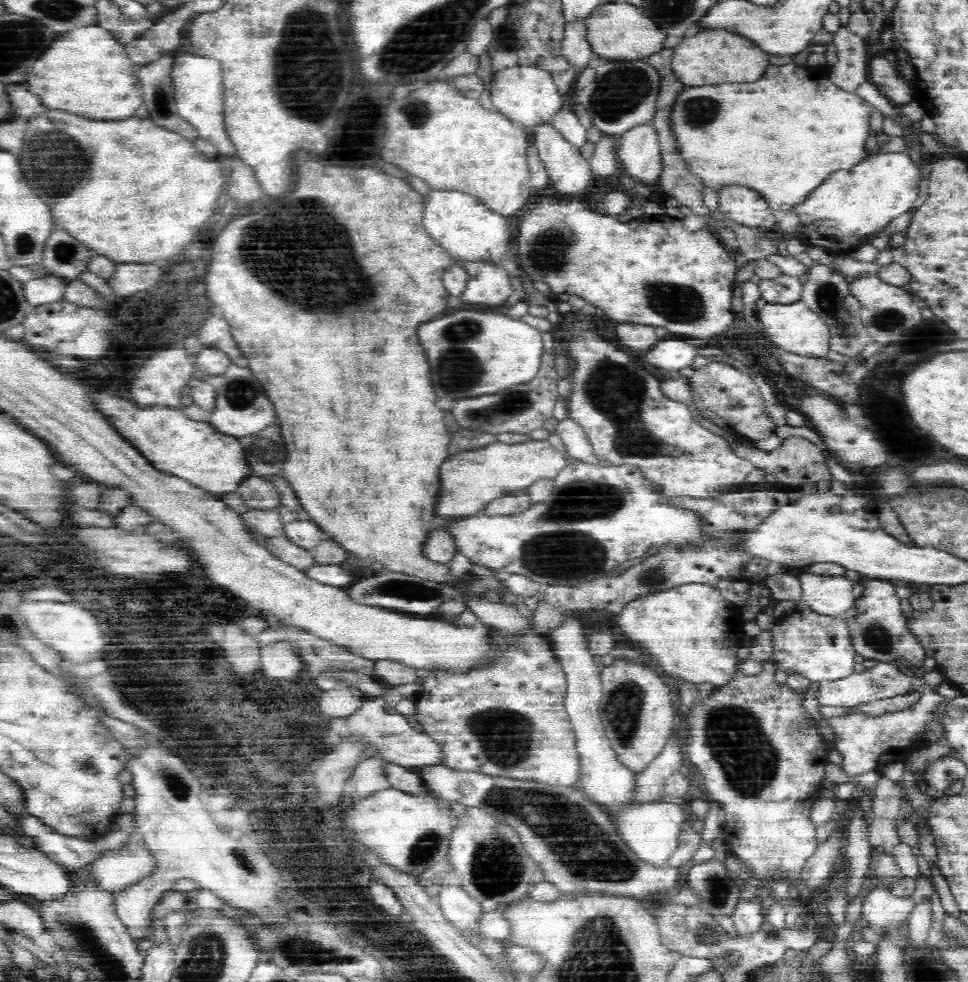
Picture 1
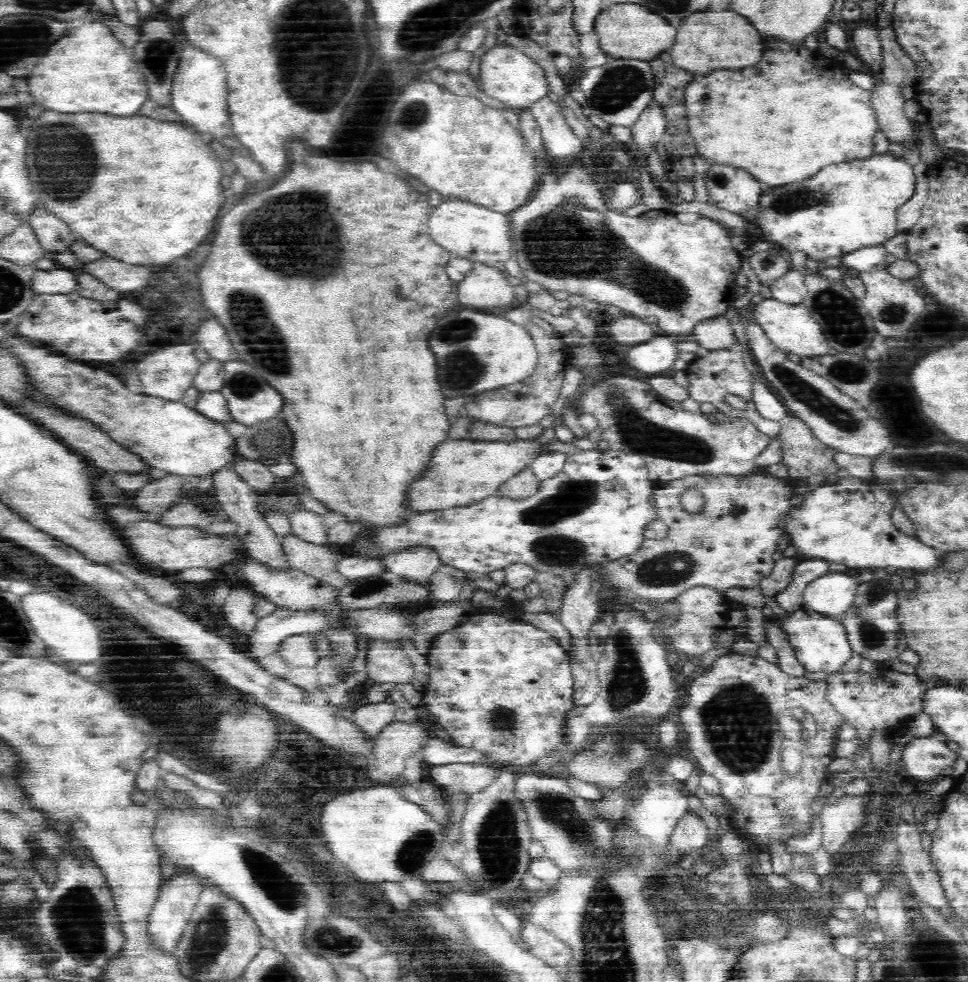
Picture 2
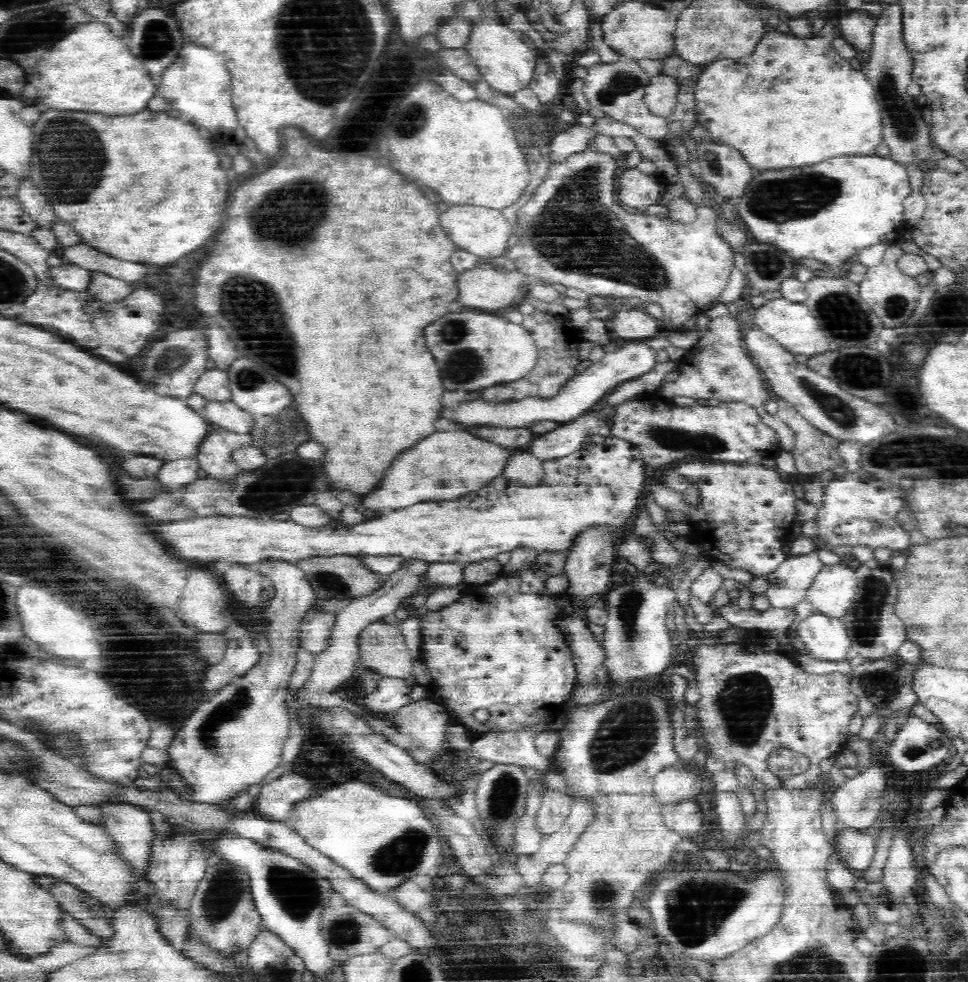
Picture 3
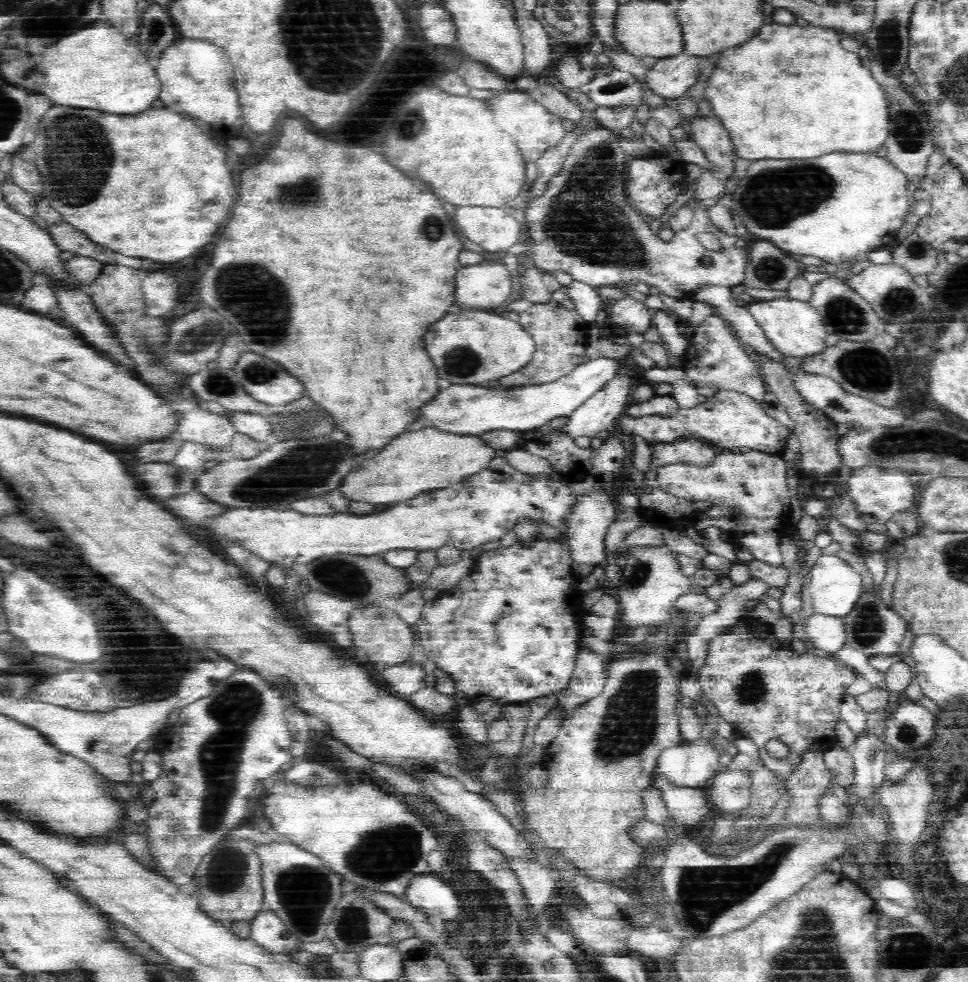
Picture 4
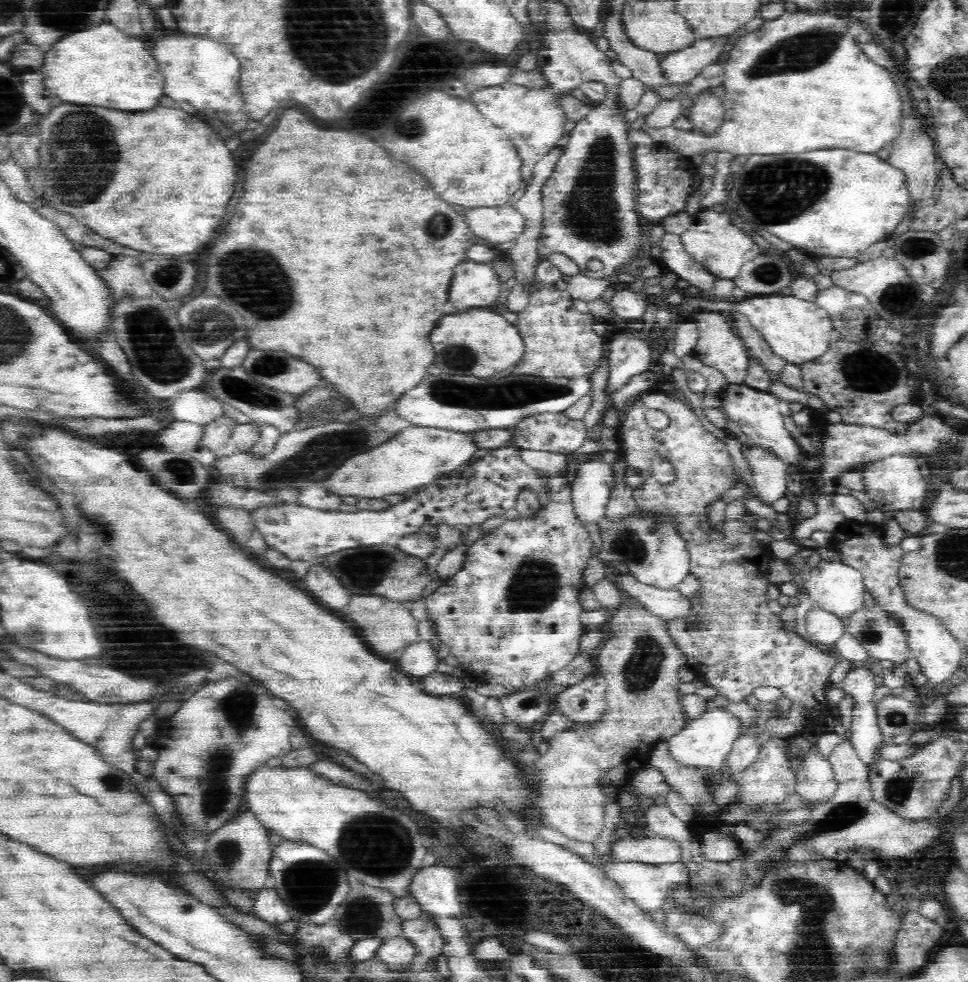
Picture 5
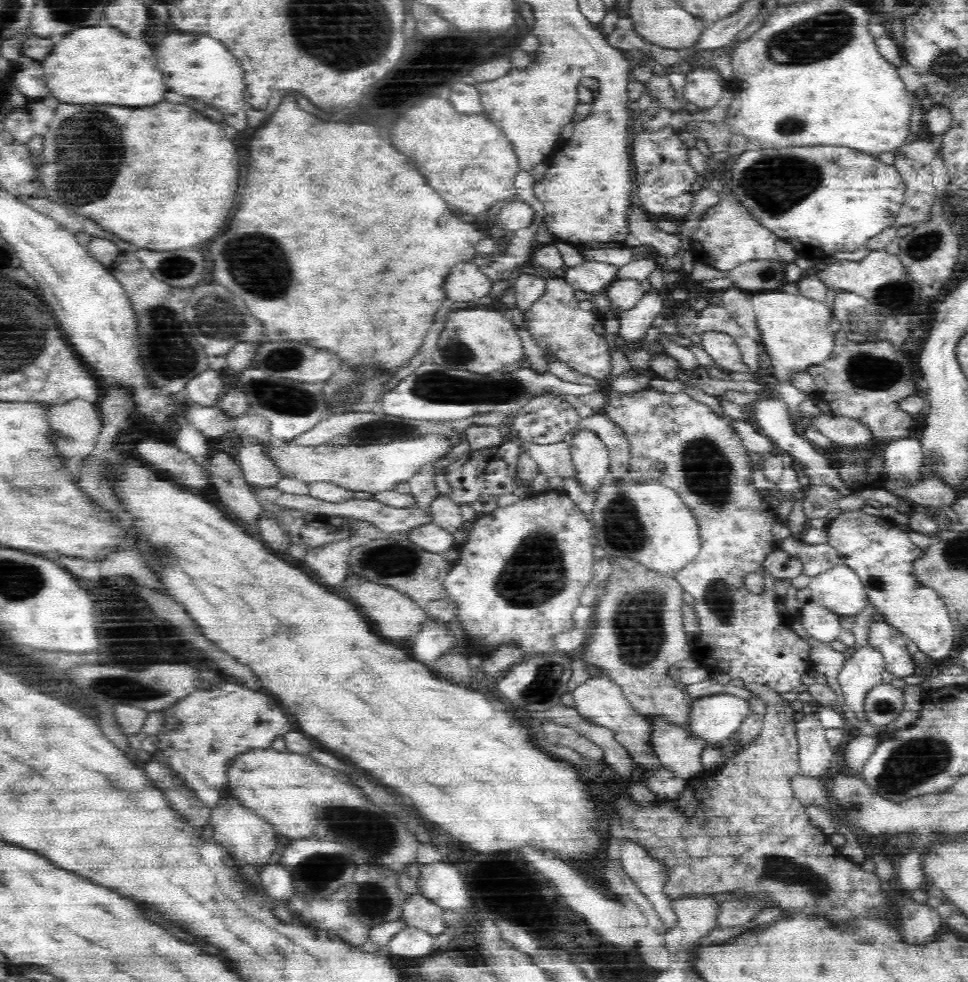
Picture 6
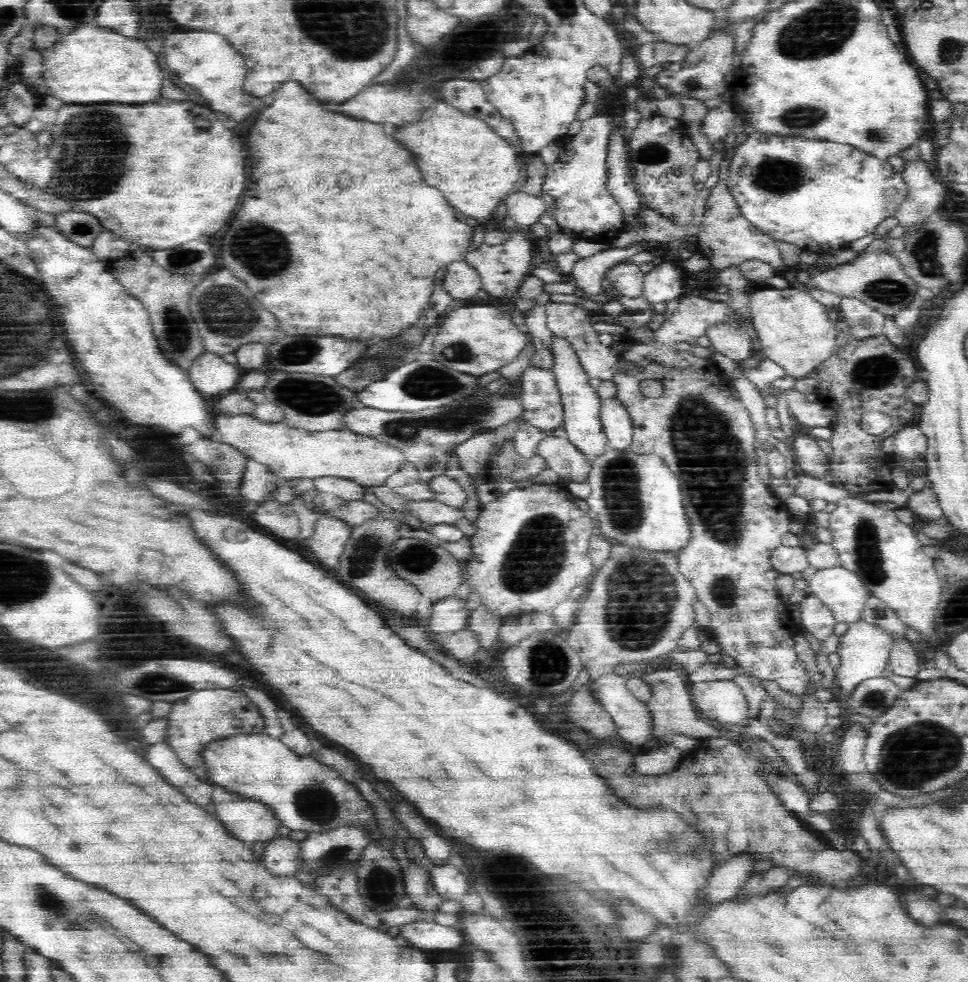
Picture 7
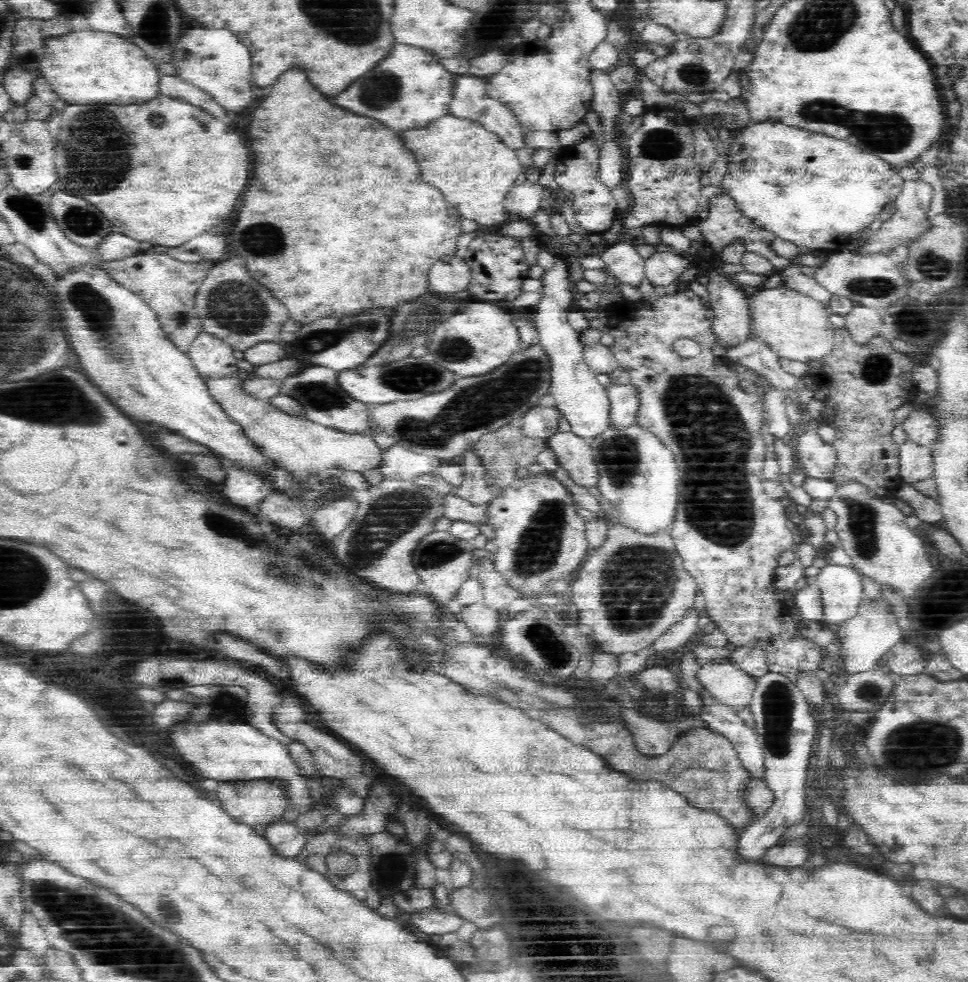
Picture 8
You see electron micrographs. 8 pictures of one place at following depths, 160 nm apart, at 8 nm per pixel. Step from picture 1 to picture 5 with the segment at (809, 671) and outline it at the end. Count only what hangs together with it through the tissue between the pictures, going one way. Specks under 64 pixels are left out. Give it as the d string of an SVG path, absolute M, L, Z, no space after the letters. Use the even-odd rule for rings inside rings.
M815 605L806 613L805 626L813 641L834 646L845 632L845 619Z

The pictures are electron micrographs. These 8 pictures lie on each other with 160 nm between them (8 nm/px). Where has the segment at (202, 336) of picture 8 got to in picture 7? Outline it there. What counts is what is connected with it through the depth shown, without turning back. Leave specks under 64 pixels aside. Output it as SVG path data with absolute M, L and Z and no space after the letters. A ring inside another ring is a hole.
M207 349L190 364L190 379L195 387L212 399L233 391L244 373L238 364L226 362L222 354Z

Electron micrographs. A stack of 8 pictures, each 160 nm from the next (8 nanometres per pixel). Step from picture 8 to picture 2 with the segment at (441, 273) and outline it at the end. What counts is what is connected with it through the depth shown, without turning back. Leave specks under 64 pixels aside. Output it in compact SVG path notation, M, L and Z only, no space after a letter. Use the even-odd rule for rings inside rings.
M476 262L458 284L459 302L468 308L508 306L518 298L519 285L502 275L500 269Z

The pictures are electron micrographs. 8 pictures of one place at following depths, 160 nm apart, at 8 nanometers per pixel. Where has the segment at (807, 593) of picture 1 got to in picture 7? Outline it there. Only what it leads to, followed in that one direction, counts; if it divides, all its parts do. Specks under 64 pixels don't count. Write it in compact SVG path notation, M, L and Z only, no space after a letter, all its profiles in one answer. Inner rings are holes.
M842 565L820 568L809 581L810 590L832 611L836 622L860 620L868 592L863 580Z

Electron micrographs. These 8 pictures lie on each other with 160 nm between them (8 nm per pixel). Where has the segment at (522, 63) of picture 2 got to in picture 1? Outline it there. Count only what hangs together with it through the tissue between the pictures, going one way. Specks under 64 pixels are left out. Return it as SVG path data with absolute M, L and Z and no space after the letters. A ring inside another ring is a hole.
M518 62L506 68L493 69L488 88L497 110L528 128L533 128L542 120L551 120L560 104L568 102L558 90L552 75L536 64L523 66Z

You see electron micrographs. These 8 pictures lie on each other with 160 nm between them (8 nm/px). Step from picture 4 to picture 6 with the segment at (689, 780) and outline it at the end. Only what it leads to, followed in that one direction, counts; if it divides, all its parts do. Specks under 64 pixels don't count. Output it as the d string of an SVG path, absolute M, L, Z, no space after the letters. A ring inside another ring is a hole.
M714 692L706 696L696 696L690 702L691 729L697 736L707 738L710 745L721 745L722 740L737 732L748 715L746 700L729 692Z

